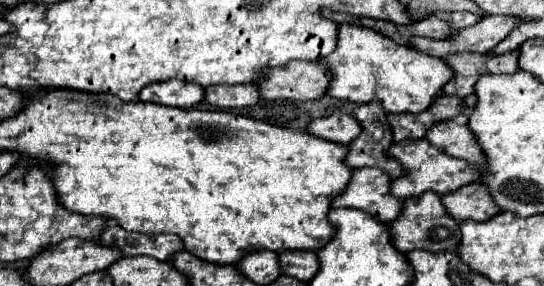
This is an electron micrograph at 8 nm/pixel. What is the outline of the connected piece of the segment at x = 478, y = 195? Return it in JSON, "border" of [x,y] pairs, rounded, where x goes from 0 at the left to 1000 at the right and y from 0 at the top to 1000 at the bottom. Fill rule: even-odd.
{"border":[[[862,640],[840,668],[829,668],[825,682],[814,682],[811,703],[822,745],[840,773],[855,773],[855,766],[892,773],[921,738],[903,703],[888,640]]]}

